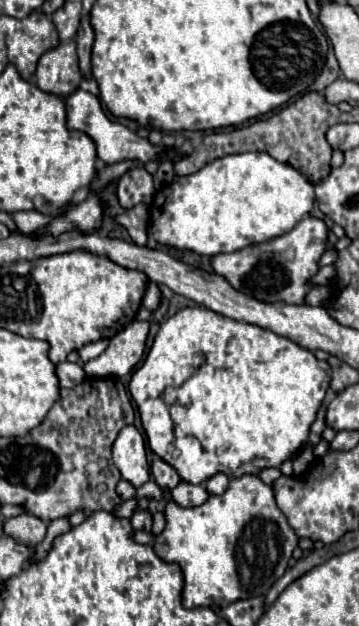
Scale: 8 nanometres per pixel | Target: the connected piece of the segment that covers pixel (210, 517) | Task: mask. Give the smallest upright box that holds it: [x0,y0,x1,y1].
[154,476,298,610]

